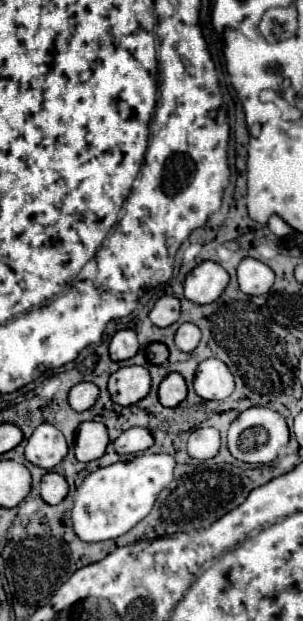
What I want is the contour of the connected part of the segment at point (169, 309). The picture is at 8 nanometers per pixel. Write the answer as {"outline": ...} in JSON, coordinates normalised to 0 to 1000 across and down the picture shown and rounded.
{"outline":[[[528,478],[495,501],[495,517],[515,527],[561,527],[594,510],[594,481],[587,478]]]}

